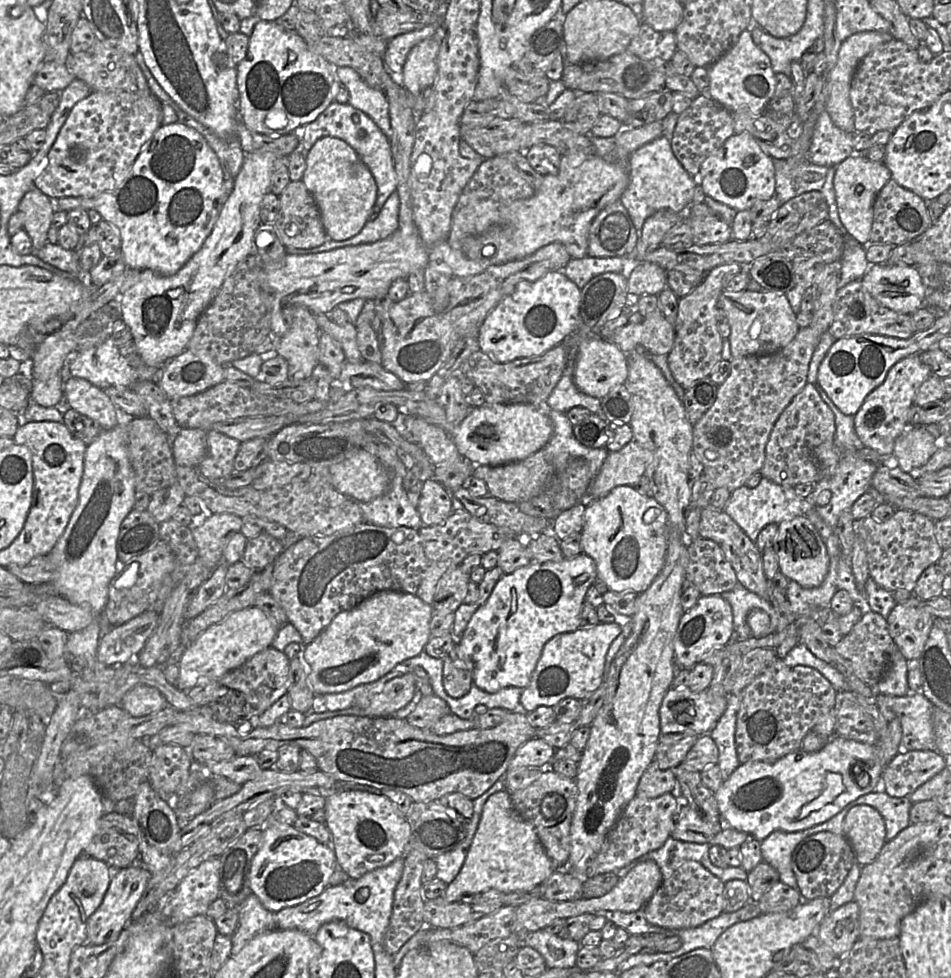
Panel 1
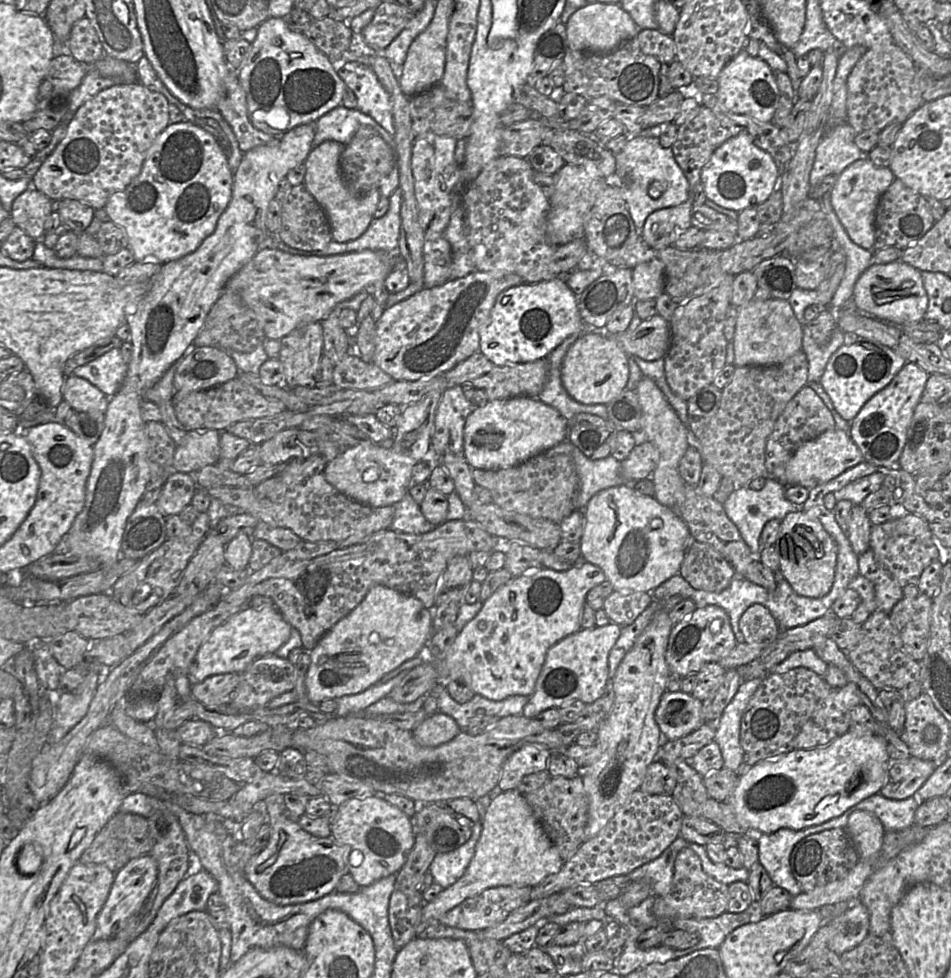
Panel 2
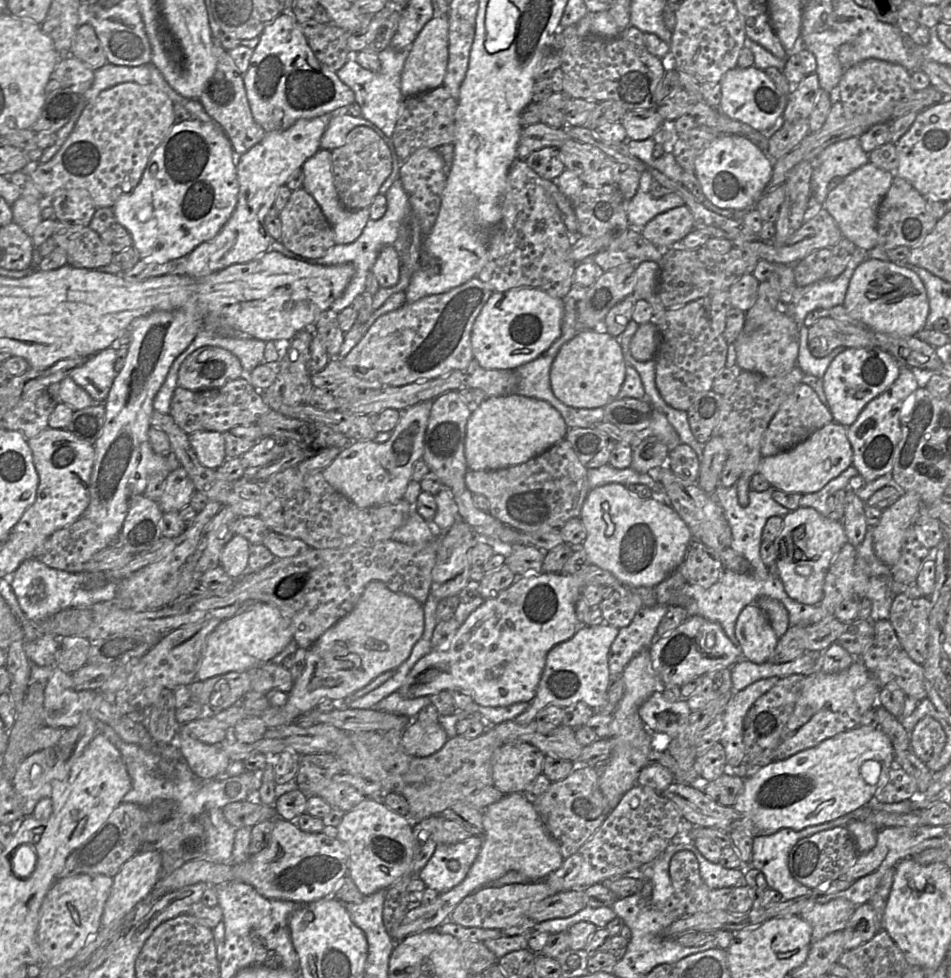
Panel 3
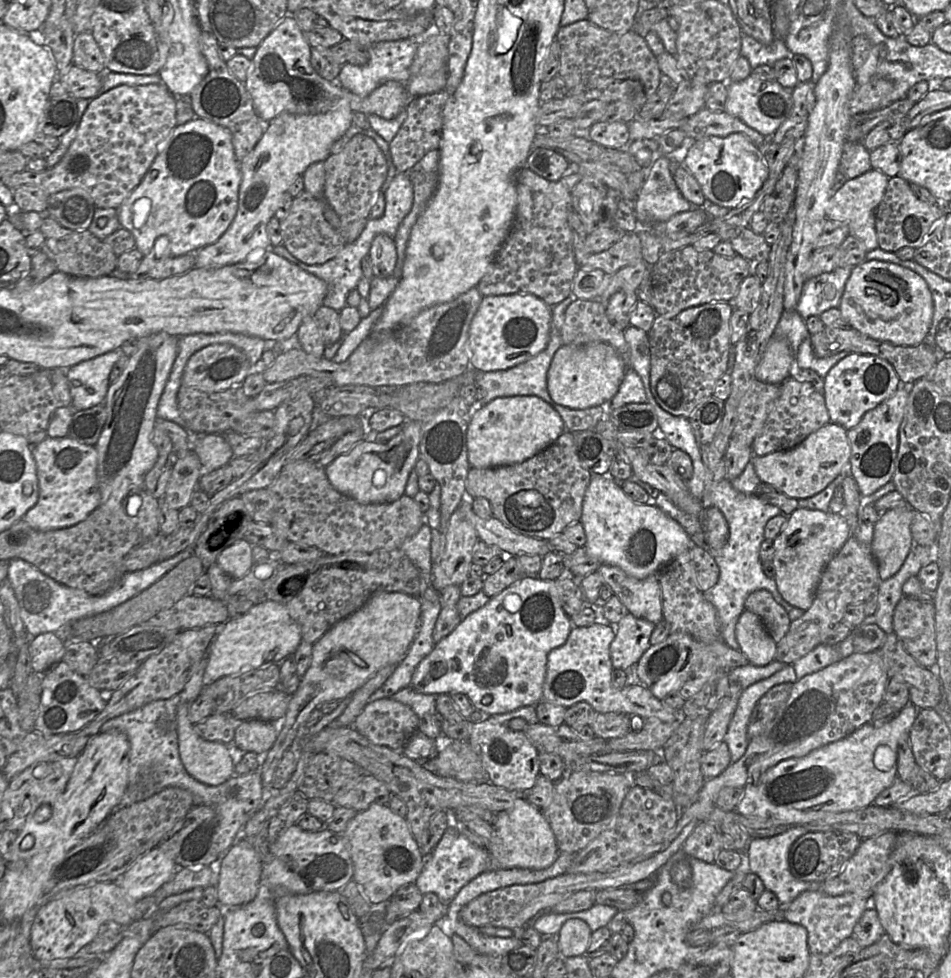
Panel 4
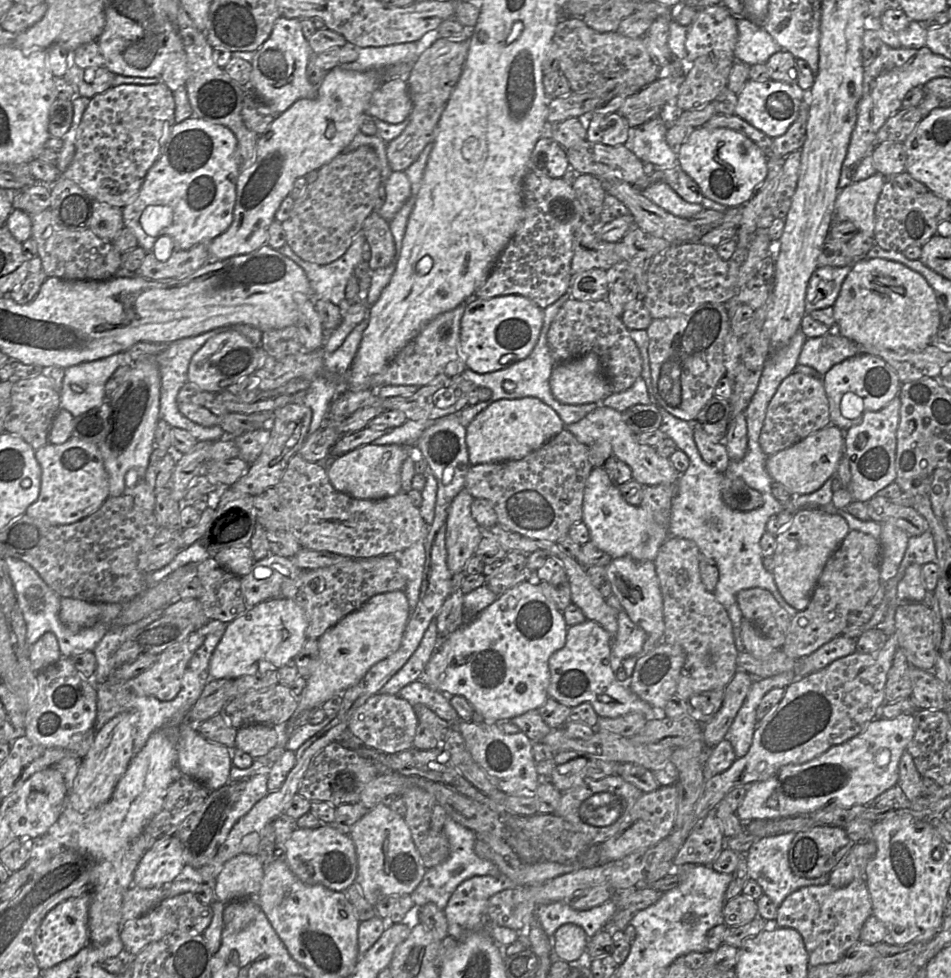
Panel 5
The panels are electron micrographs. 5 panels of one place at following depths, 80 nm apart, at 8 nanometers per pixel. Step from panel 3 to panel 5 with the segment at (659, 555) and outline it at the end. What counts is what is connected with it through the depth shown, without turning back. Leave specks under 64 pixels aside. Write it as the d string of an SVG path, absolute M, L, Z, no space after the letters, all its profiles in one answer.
M599 467L592 469L586 481L582 522L585 523L590 532L590 541L613 559L627 556L637 561L654 561L660 547L670 537L668 529L658 525L654 520L649 520L639 506L630 505L623 498L618 486L610 479L606 471Z

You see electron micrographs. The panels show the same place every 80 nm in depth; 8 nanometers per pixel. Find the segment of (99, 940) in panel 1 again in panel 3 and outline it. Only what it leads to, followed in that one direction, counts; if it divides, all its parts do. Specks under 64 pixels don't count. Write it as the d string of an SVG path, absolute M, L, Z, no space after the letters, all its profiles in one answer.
M157 850L140 851L121 867L101 917L102 928L130 913L153 891L161 878L162 856Z

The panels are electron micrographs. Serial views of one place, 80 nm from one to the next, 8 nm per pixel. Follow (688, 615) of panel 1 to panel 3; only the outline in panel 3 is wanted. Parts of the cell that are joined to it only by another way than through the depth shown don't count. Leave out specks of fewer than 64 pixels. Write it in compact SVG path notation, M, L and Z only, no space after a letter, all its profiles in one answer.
M701 615L689 616L678 627L656 638L650 646L649 653L653 668L663 686L668 684L683 686L710 671L731 668L744 658L741 649L734 646L720 624Z

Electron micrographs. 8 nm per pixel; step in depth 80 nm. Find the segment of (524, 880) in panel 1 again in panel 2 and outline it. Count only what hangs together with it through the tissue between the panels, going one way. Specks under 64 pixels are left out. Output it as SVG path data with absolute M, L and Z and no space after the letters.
M517 789L501 792L488 805L482 822L482 831L476 844L474 856L464 874L451 886L443 889L431 902L422 908L422 924L439 922L448 911L465 899L476 896L482 891L498 886L534 887L547 876L559 872L565 862L548 834L544 830L524 795Z

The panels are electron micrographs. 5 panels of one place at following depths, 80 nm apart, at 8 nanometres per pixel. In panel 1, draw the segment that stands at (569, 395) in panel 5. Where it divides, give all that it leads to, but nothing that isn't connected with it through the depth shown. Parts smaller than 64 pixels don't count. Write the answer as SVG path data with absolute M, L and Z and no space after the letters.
M605 339L583 340L578 346L573 373L575 386L583 393L601 399L610 390L624 384L628 376L627 355Z

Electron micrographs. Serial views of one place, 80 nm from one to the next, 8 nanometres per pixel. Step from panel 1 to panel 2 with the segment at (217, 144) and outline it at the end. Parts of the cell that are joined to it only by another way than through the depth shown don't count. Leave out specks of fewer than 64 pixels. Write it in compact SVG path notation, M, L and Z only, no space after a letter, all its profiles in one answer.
M179 102L179 106L176 103L174 103L174 105L179 108L187 121L206 130L216 139L226 155L230 169L235 172L241 162L243 152L239 148L237 139L233 133L232 128L224 120L221 114L216 109L195 109L183 104L182 102Z

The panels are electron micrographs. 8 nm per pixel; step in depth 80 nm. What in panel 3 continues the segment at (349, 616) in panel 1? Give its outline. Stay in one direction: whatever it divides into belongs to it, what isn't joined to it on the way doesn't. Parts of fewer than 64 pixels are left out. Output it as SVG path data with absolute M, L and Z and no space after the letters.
M371 581L352 611L308 649L306 668L283 706L290 720L310 712L324 699L342 701L382 673L394 671L410 656L423 632L424 611L418 600L393 592L381 581Z

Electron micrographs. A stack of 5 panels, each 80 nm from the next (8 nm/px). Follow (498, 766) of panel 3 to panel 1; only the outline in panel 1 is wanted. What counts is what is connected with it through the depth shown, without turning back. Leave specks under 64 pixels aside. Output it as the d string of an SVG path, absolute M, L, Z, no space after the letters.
M532 738L518 748L508 769L519 767L548 768L556 749L539 738Z

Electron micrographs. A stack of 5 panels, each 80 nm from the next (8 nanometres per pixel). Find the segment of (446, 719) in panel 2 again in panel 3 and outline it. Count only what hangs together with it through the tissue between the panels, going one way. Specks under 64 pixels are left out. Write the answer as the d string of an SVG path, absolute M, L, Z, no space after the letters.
M412 720L402 733L402 747L415 757L427 757L439 751L448 737L439 723L427 725Z

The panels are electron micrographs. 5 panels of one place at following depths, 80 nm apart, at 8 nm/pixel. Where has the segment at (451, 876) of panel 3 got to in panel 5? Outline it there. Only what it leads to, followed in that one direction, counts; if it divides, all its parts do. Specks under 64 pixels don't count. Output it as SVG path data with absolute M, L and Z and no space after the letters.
M447 816L443 829L450 846L448 858L442 863L428 868L422 881L411 894L414 906L421 907L429 902L444 910L451 895L466 879L478 875L498 877L501 875L498 867L490 860L479 857L475 853L476 833L458 824Z

